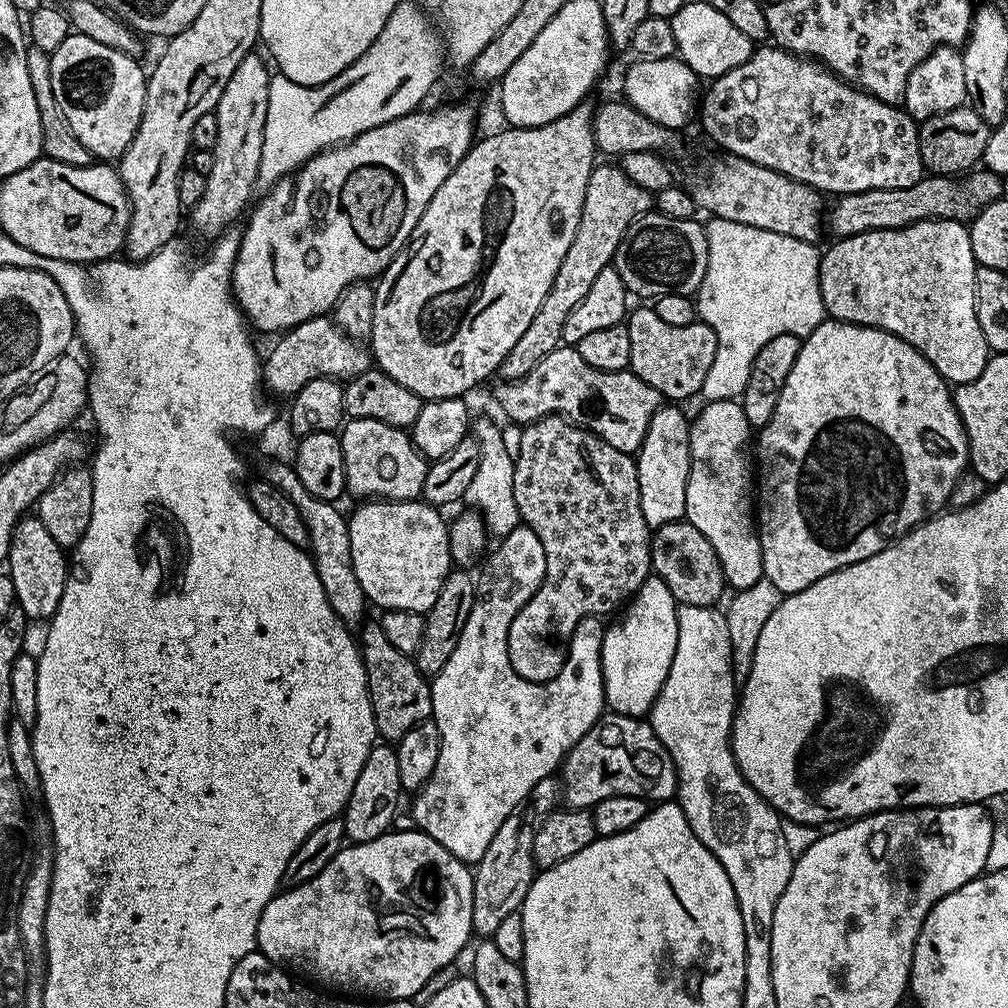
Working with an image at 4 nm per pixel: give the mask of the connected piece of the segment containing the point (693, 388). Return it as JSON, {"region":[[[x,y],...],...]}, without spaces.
{"region":[[[633,307],[626,317],[630,330],[630,371],[642,378],[668,402],[684,402],[687,396],[696,396],[706,374],[718,354],[718,338],[709,324],[697,322],[690,326],[669,326],[658,318],[655,307]]]}

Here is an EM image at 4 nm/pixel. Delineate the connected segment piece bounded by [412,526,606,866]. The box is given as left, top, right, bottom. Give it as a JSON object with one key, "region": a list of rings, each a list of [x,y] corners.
{"region":[[[527,526],[510,530],[510,534],[503,536],[497,544],[500,545],[493,550],[492,557],[488,561],[486,561],[487,559],[483,561],[485,564],[480,576],[478,572],[476,601],[470,610],[470,618],[466,618],[466,626],[462,626],[458,646],[454,646],[454,654],[450,654],[450,662],[446,662],[446,666],[442,666],[439,674],[431,677],[430,680],[431,719],[435,720],[438,726],[438,734],[442,734],[442,746],[438,750],[438,766],[434,766],[434,774],[430,774],[427,782],[420,787],[420,791],[415,793],[413,800],[416,801],[412,804],[412,816],[416,819],[415,827],[430,838],[434,838],[442,846],[446,846],[446,850],[450,850],[450,854],[454,854],[468,866],[475,866],[480,861],[482,854],[486,854],[486,846],[490,846],[490,838],[494,838],[494,834],[498,834],[498,826],[502,826],[502,822],[506,822],[506,818],[510,818],[514,806],[521,804],[530,794],[530,790],[534,790],[534,786],[538,786],[538,782],[542,782],[542,778],[552,776],[563,765],[565,754],[576,745],[578,738],[582,738],[582,734],[586,734],[586,730],[590,730],[590,726],[594,726],[594,722],[600,719],[606,708],[603,668],[600,661],[600,651],[606,628],[599,619],[589,618],[577,626],[572,634],[572,639],[568,642],[568,651],[564,657],[562,670],[553,680],[547,680],[545,684],[532,684],[529,680],[522,679],[510,666],[508,657],[510,622],[514,622],[514,614],[518,614],[518,610],[522,610],[522,606],[526,606],[526,602],[530,602],[532,595],[542,586],[542,578],[546,574],[546,550],[542,550],[542,542],[538,542],[538,534],[534,534],[534,530],[530,530]]]}

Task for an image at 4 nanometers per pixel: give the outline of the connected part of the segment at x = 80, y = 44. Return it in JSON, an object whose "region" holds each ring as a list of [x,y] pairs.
{"region":[[[73,34],[50,54],[50,86],[54,86],[54,98],[78,142],[92,152],[93,157],[104,162],[112,162],[123,156],[130,146],[138,126],[142,122],[144,103],[146,102],[146,72],[140,69],[141,61],[135,56],[102,46],[94,38]]]}

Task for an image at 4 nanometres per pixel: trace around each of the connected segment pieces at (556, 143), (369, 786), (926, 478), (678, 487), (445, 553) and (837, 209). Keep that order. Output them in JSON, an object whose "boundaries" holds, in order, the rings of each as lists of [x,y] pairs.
{"boundaries":[[[[585,102],[570,110],[562,118],[558,118],[537,128],[505,127],[505,132],[496,132],[485,140],[477,139],[472,149],[458,162],[458,166],[438,186],[434,198],[426,206],[422,218],[418,218],[418,226],[414,226],[412,237],[408,239],[404,249],[388,263],[388,267],[380,273],[374,287],[374,330],[370,341],[370,351],[375,367],[390,374],[394,382],[402,382],[406,390],[414,390],[421,400],[437,400],[438,398],[463,397],[464,392],[476,388],[488,375],[495,373],[500,367],[502,358],[510,354],[510,346],[522,338],[526,326],[538,314],[538,306],[542,306],[542,298],[550,290],[554,282],[554,274],[558,274],[558,266],[562,266],[562,258],[566,258],[566,250],[570,250],[570,242],[574,242],[574,234],[578,230],[578,222],[582,214],[582,202],[586,198],[586,182],[590,182],[590,174],[598,160],[598,149],[592,118],[593,105]]],[[[377,742],[373,744],[370,754],[366,754],[366,763],[363,764],[358,782],[354,782],[354,790],[350,790],[350,798],[344,807],[342,819],[345,837],[351,843],[361,844],[383,836],[393,827],[392,819],[396,816],[400,796],[402,797],[402,789],[395,747],[391,743]]],[[[824,319],[801,343],[798,359],[786,377],[786,386],[782,386],[782,398],[778,398],[778,406],[774,406],[774,418],[770,418],[770,422],[759,429],[754,444],[754,456],[758,461],[758,531],[764,563],[763,579],[774,582],[782,594],[801,592],[806,590],[806,586],[818,582],[818,578],[842,566],[850,566],[854,562],[862,562],[862,558],[878,554],[891,541],[905,536],[911,528],[917,528],[933,514],[939,513],[948,504],[958,478],[969,467],[968,435],[952,394],[953,389],[948,381],[938,374],[938,370],[934,370],[932,363],[922,353],[910,346],[910,342],[881,328]]],[[[662,406],[650,418],[646,438],[634,459],[638,470],[638,490],[642,494],[642,514],[649,529],[655,530],[685,519],[686,482],[690,474],[690,420],[680,406]]],[[[423,499],[378,500],[360,502],[348,516],[350,530],[350,558],[354,558],[354,574],[362,586],[365,597],[377,604],[380,610],[410,610],[427,614],[442,590],[449,572],[453,571],[450,542],[448,541],[449,521],[440,517],[441,509]]],[[[972,170],[967,174],[961,175],[959,178],[953,178],[951,176],[933,176],[931,174],[925,174],[918,182],[914,182],[914,186],[906,186],[905,188],[887,188],[886,190],[862,190],[861,192],[845,192],[835,197],[836,205],[829,207],[826,212],[826,228],[830,233],[833,232],[833,237],[843,238],[845,236],[853,236],[854,234],[862,234],[863,232],[873,232],[874,230],[898,230],[899,228],[905,228],[911,224],[917,224],[923,220],[958,220],[961,222],[971,221],[972,217],[984,208],[990,202],[1001,199],[1002,192],[1000,192],[1000,184],[1002,184],[1001,177],[995,176],[993,172],[987,170]]]]}

